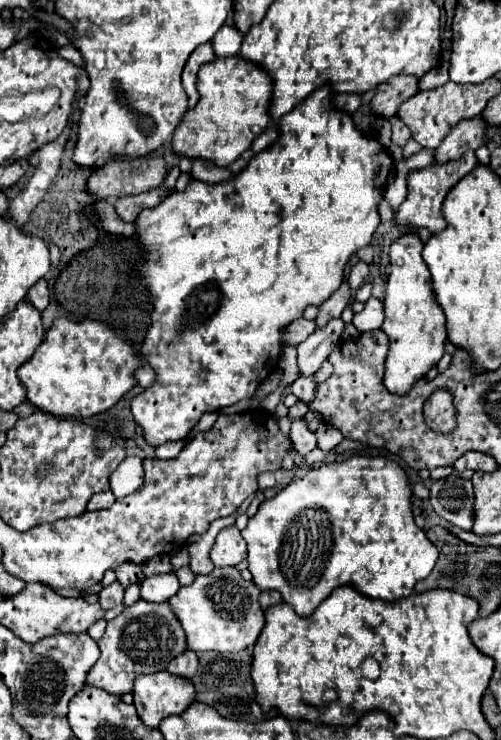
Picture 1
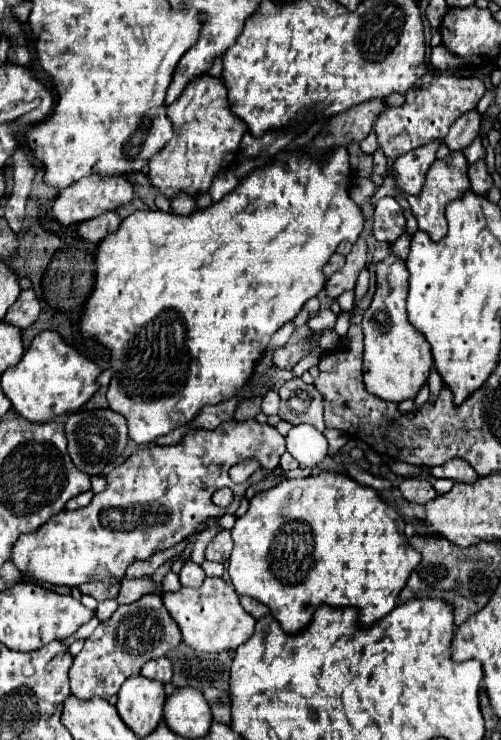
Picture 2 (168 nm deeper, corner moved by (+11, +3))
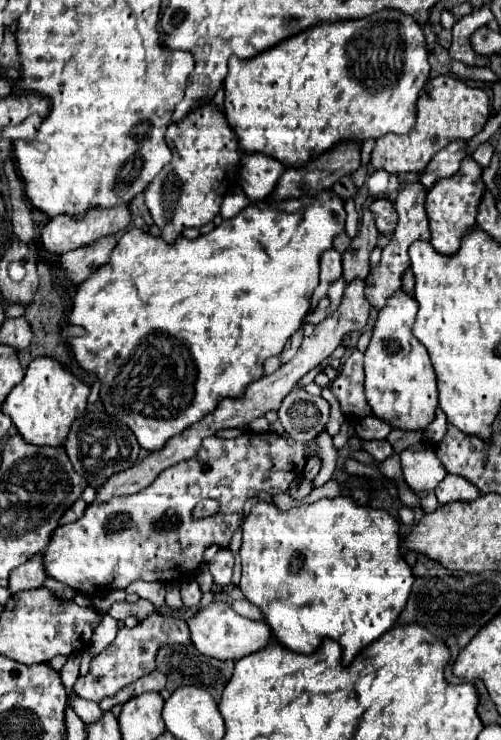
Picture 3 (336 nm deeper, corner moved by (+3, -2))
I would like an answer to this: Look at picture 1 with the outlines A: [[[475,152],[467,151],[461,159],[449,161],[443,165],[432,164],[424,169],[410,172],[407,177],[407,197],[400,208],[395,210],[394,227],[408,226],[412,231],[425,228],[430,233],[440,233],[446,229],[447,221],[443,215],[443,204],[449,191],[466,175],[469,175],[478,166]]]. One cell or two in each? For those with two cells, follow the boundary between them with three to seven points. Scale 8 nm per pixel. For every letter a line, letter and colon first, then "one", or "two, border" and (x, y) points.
A: one

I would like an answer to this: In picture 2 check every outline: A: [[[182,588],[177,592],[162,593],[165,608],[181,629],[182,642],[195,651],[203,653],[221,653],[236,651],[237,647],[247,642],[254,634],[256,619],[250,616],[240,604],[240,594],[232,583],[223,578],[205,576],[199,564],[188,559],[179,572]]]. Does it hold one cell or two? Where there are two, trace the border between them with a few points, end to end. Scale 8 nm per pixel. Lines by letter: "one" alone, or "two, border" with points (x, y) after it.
A: two, border (206, 578), (196, 587), (182, 587)

